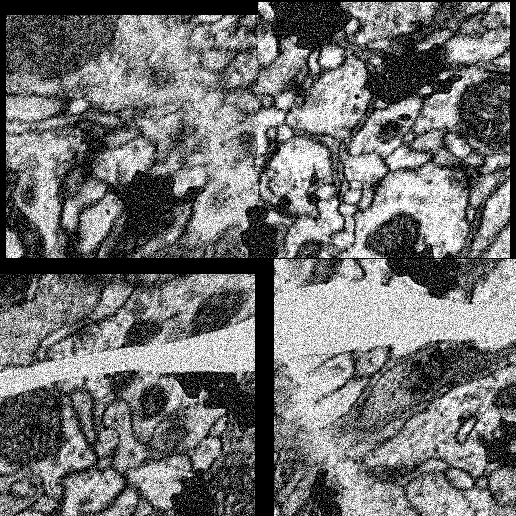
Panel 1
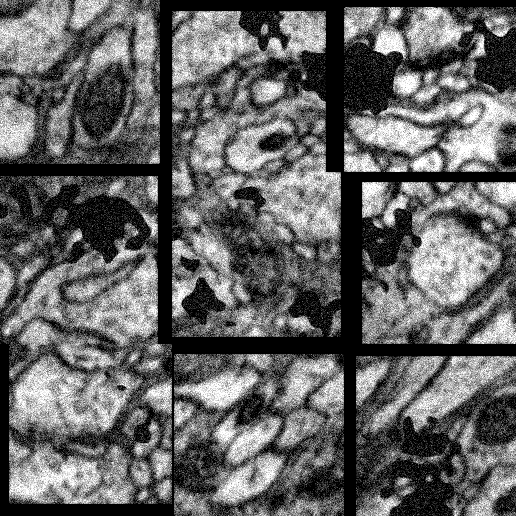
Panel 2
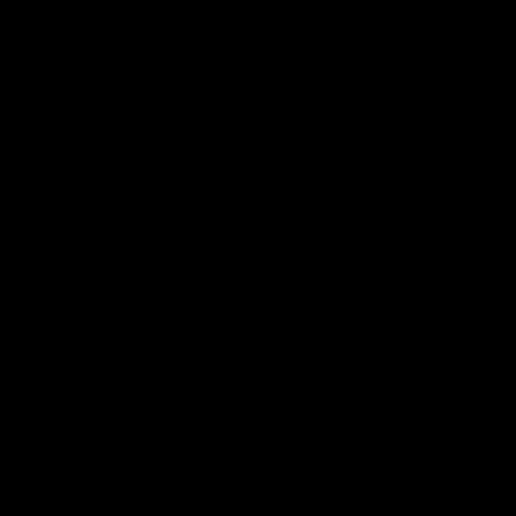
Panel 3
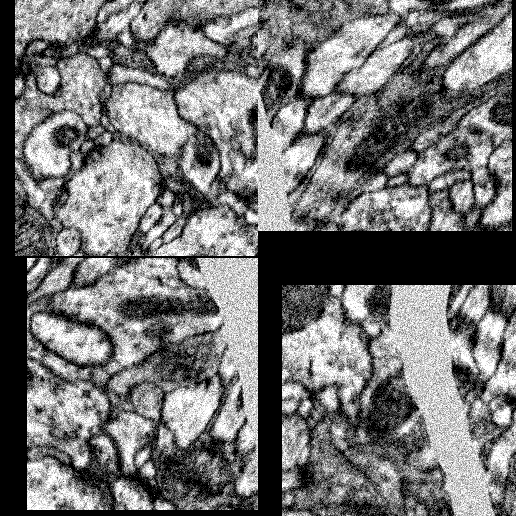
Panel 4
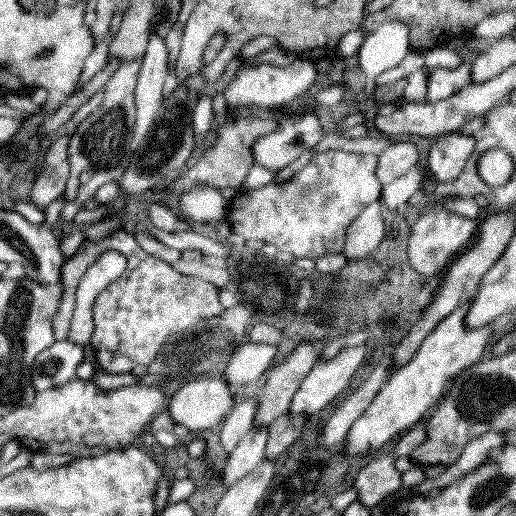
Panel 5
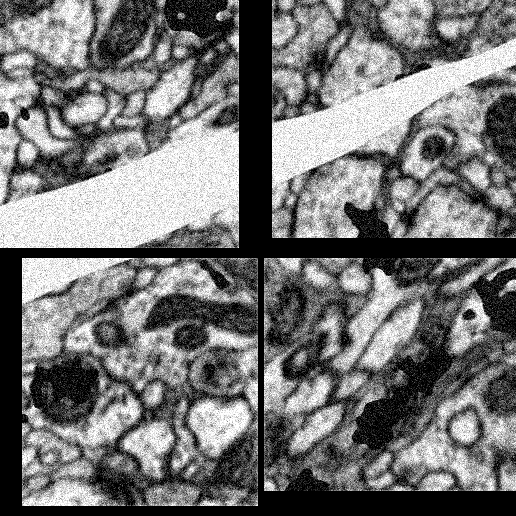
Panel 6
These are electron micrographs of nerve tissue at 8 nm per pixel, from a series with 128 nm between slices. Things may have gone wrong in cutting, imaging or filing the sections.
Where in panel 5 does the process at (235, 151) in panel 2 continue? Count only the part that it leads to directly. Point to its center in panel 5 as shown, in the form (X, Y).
(298, 132)

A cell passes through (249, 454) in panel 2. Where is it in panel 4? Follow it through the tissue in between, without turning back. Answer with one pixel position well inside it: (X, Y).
(290, 125)

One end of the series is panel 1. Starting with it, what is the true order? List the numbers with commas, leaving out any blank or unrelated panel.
1, 6, 4, 2, 5

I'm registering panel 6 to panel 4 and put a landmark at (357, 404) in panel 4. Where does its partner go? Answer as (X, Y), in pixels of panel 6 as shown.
(74, 63)

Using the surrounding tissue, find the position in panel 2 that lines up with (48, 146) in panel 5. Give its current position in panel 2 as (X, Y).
(36, 121)

